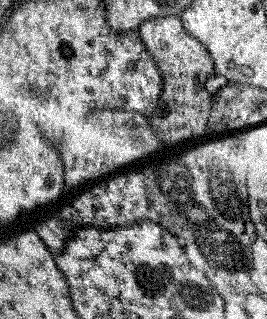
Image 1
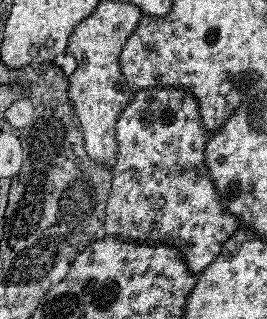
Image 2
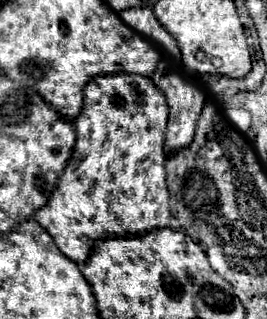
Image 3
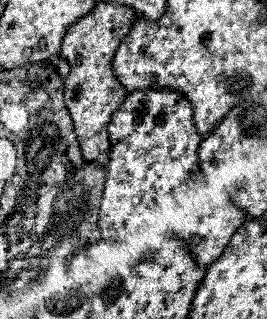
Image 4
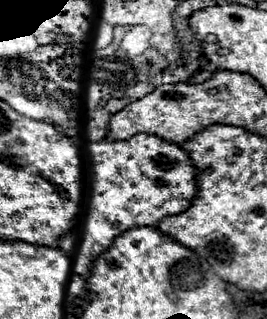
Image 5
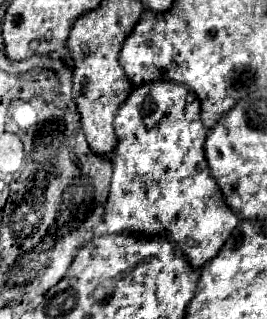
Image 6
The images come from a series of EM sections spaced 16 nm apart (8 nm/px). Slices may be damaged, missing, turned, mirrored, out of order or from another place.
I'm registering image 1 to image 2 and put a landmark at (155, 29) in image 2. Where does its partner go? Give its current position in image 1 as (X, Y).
(123, 44)

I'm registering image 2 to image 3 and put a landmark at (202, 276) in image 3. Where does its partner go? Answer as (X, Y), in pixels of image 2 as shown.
(75, 285)

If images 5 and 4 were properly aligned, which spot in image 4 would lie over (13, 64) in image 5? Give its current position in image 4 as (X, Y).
(5, 285)

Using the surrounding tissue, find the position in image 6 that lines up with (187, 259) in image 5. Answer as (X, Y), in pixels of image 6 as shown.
(246, 109)

